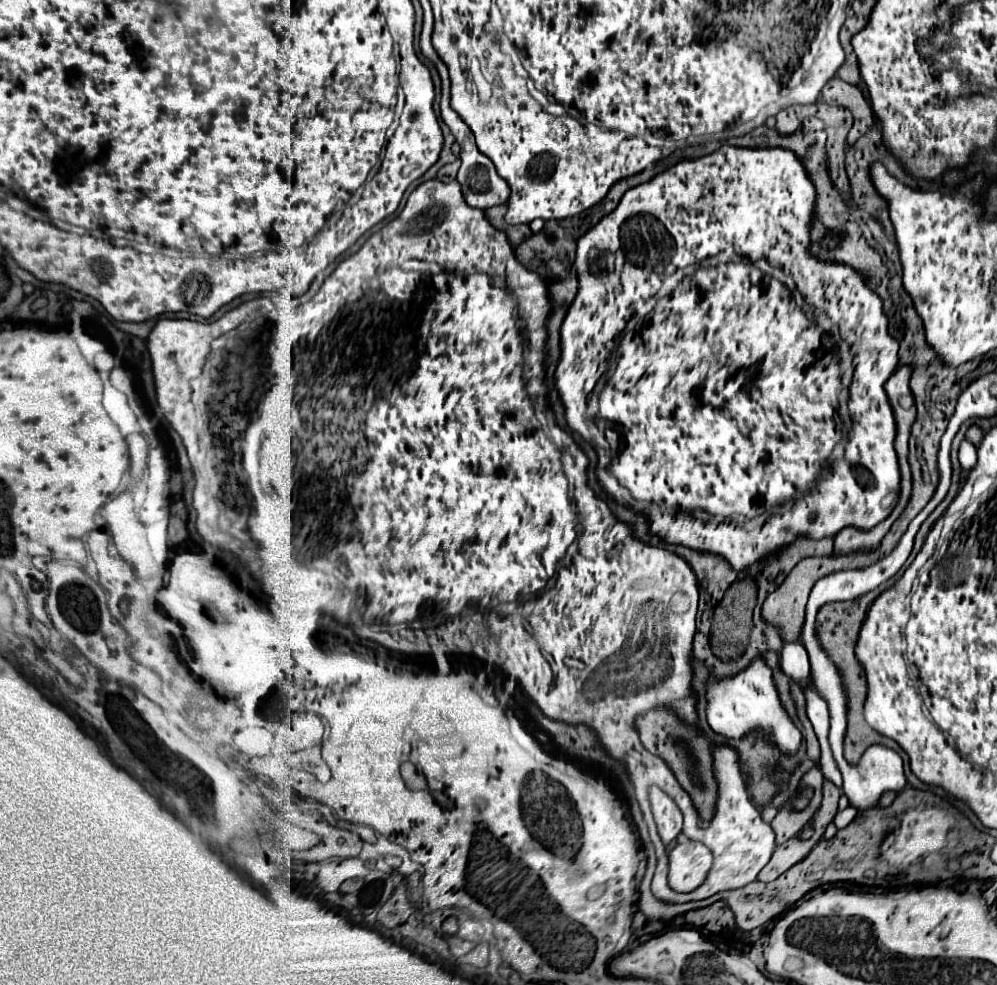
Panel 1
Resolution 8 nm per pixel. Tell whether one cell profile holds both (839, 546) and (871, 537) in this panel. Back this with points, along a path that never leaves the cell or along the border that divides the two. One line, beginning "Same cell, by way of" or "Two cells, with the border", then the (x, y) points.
Same cell, by way of (855, 543)

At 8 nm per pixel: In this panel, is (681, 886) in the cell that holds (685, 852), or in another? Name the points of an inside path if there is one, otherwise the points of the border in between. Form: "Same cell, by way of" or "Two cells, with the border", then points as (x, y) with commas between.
Same cell, by way of (680, 884)

